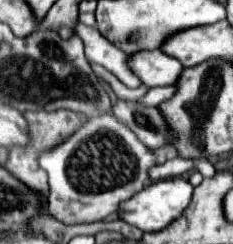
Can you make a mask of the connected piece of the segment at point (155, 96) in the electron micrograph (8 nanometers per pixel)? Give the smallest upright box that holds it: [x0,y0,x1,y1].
[141,86,175,106]

